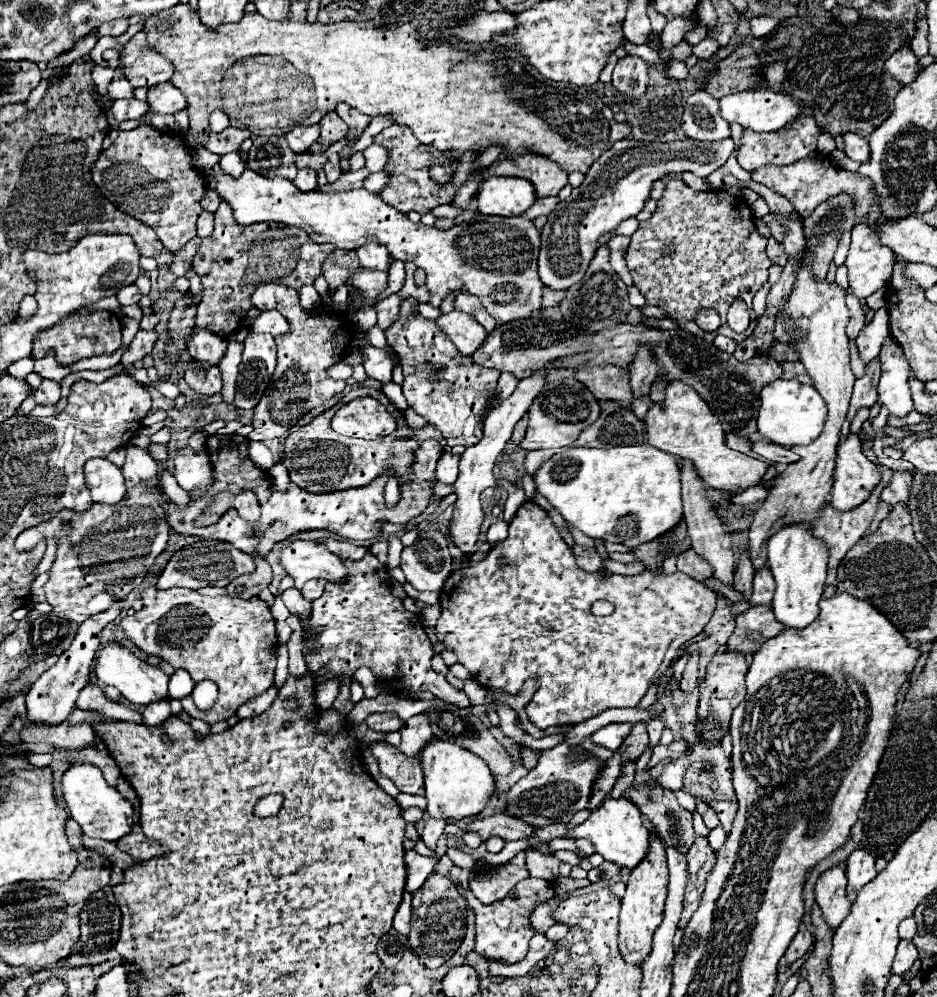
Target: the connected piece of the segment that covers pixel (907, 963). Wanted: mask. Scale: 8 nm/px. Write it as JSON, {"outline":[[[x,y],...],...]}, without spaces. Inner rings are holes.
{"outline":[[[900,940],[898,944],[898,952],[896,952],[896,958],[894,958],[894,966],[892,966],[892,974],[904,974],[912,968],[914,960],[918,958],[918,950],[914,946],[912,940]]]}

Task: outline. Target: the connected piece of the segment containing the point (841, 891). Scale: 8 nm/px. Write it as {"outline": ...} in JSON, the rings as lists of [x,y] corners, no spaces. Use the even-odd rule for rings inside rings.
{"outline":[[[838,864],[822,872],[814,892],[824,920],[828,920],[832,928],[840,926],[850,910],[850,902],[846,900],[846,866]]]}

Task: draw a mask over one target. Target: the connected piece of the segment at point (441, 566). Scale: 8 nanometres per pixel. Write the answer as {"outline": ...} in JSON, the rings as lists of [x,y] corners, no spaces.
{"outline":[[[418,536],[412,546],[402,550],[400,568],[416,590],[440,592],[444,578],[452,572],[452,556],[448,546],[440,546],[436,538]]]}

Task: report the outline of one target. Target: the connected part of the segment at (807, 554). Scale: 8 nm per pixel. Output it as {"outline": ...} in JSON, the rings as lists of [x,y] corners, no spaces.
{"outline":[[[786,524],[768,538],[768,566],[776,580],[776,594],[772,600],[774,616],[788,628],[804,628],[818,616],[818,602],[826,586],[828,546],[816,538],[814,532],[798,524]]]}

